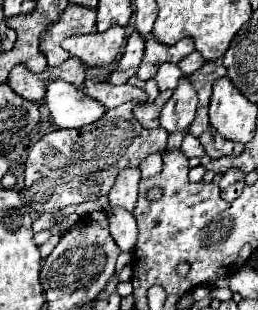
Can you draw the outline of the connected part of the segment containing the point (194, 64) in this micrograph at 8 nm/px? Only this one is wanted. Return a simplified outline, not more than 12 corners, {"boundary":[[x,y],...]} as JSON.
{"boundary":[[193,51],[179,69],[189,77],[203,67],[205,59]]}

